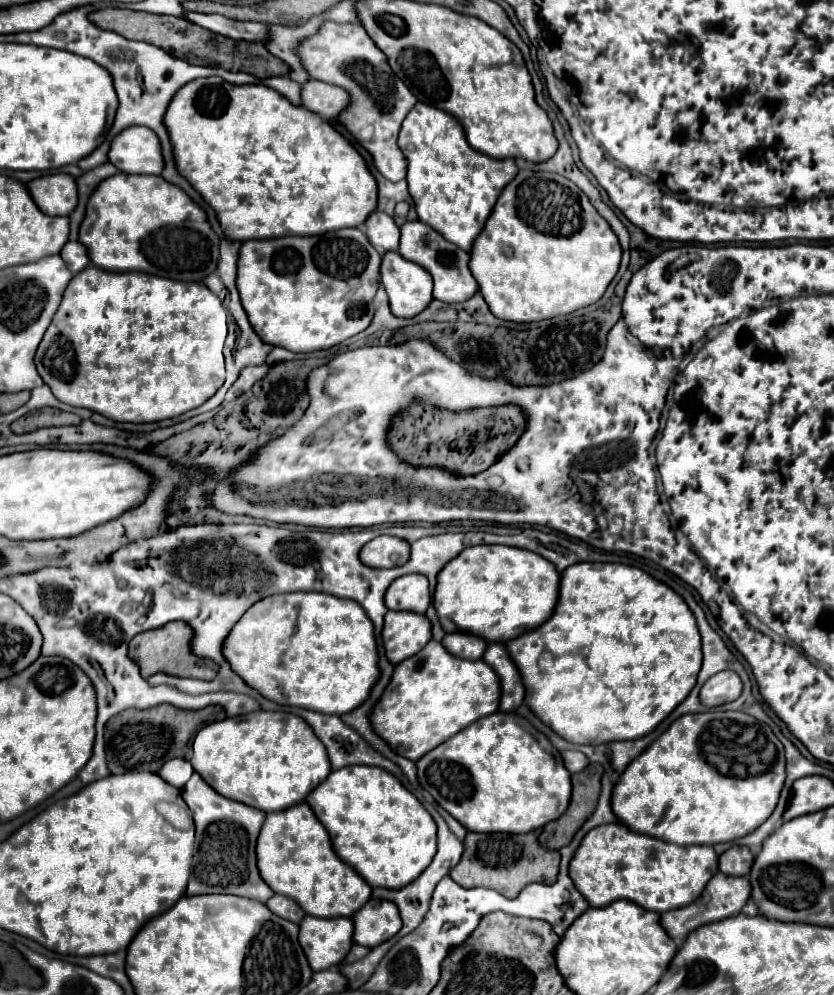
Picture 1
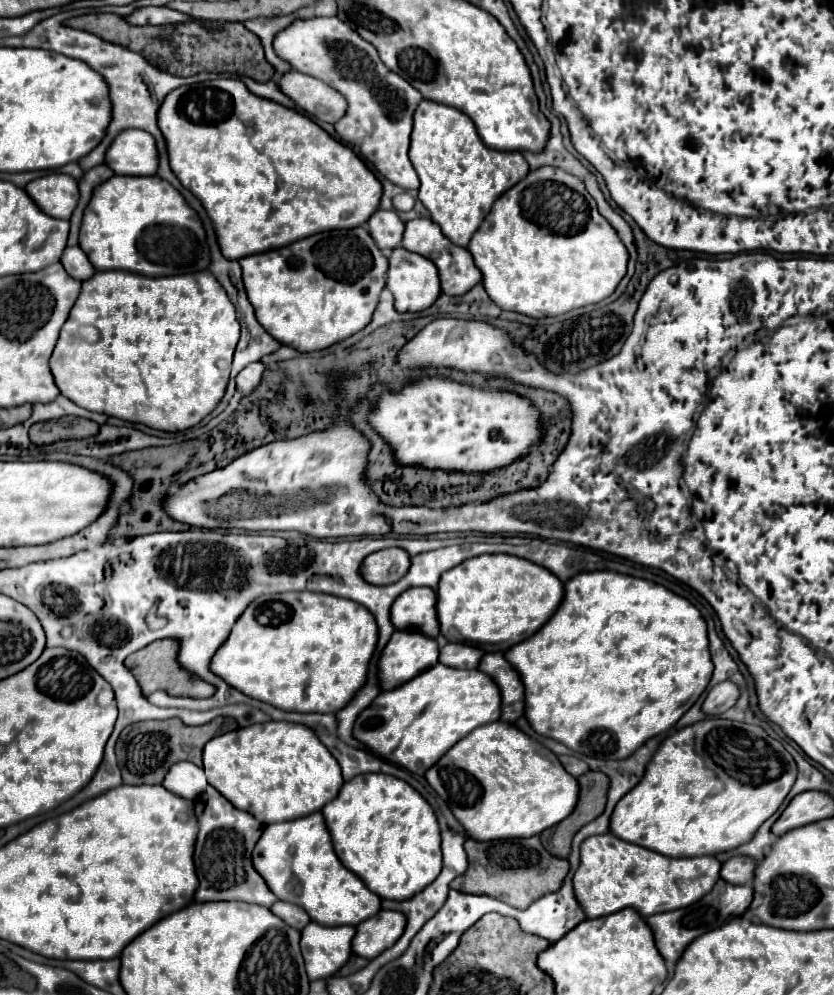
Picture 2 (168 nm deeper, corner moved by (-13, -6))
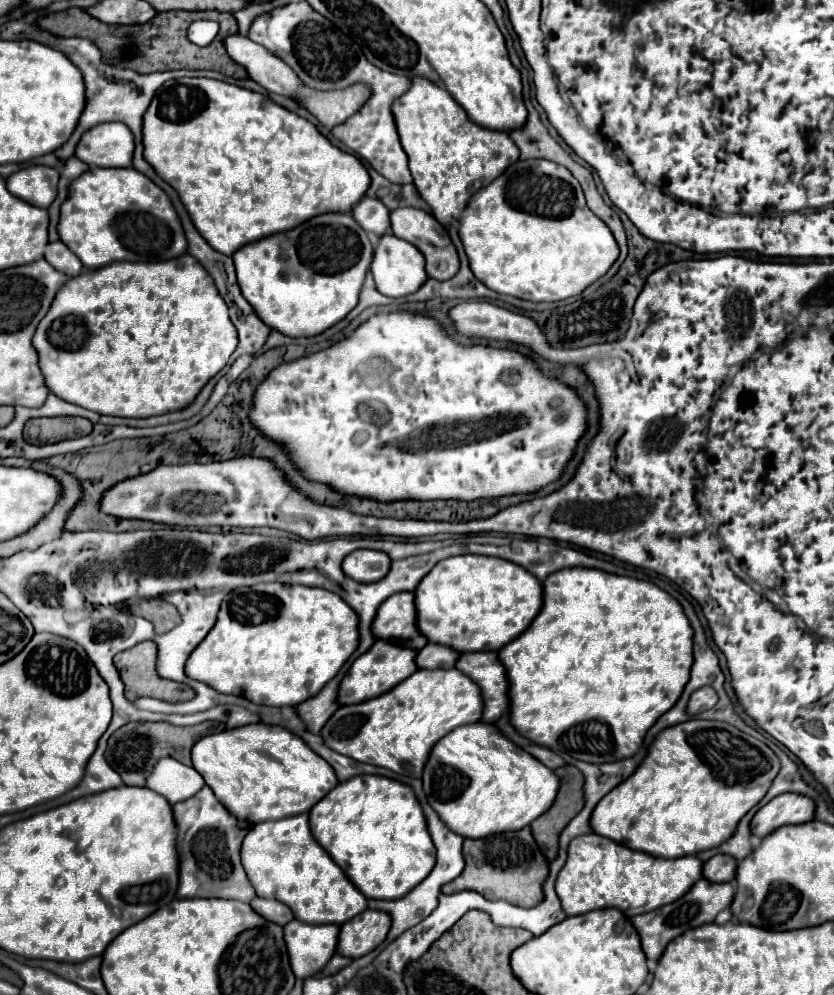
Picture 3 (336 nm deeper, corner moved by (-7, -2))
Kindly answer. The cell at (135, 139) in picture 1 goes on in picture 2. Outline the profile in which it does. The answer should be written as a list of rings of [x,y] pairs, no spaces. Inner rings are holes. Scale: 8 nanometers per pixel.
[[[142,130],[120,132],[108,146],[104,164],[114,174],[154,176],[154,166],[158,166],[154,138]]]

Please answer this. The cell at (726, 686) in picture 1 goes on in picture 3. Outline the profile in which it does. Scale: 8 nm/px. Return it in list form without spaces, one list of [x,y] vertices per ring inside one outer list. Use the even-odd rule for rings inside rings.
[[[706,686],[706,688],[700,688],[696,690],[692,696],[690,696],[690,702],[688,702],[688,714],[700,714],[708,708],[712,708],[714,704],[718,702],[718,694],[716,690],[712,690],[712,686]]]

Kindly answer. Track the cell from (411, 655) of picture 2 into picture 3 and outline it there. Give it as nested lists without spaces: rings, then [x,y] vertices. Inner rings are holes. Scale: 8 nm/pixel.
[[[376,640],[372,644],[372,648],[352,664],[350,672],[342,680],[338,702],[340,704],[354,704],[354,702],[362,702],[368,698],[376,698],[376,696],[392,690],[392,686],[396,686],[398,682],[408,678],[408,674],[414,674],[418,670],[416,654],[418,652],[412,648],[404,648],[404,646],[392,644],[388,640]]]

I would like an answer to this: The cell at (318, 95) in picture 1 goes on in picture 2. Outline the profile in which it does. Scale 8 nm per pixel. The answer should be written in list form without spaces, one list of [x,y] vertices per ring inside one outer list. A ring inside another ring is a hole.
[[[298,70],[282,74],[278,88],[316,120],[336,124],[344,116],[344,96]]]

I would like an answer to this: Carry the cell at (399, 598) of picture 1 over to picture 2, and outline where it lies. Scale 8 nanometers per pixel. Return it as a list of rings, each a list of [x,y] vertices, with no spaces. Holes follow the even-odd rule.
[[[408,588],[392,604],[390,620],[396,630],[414,628],[424,636],[436,638],[440,634],[436,618],[436,592],[432,588]]]

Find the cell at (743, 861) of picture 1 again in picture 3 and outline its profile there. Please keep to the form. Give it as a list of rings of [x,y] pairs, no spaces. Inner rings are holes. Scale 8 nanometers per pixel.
[[[716,854],[708,862],[704,862],[704,878],[710,882],[732,882],[736,878],[738,860],[728,854]]]

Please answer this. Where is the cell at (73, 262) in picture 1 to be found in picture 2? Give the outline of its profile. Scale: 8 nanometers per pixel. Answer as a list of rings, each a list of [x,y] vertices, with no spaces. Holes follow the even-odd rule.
[[[80,246],[66,248],[64,254],[62,254],[62,258],[60,258],[60,264],[64,266],[64,270],[66,270],[72,278],[76,278],[76,280],[80,280],[80,282],[88,280],[88,278],[94,274],[94,268],[90,266],[90,260],[88,260],[86,254],[80,250]]]

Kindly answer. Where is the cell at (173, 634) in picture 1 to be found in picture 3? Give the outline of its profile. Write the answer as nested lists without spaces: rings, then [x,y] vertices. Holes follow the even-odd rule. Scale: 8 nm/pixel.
[[[142,642],[136,648],[114,656],[114,666],[126,684],[126,698],[132,702],[140,696],[160,698],[168,702],[192,700],[196,696],[194,690],[184,690],[184,684],[158,676],[156,658],[158,648],[154,642]]]

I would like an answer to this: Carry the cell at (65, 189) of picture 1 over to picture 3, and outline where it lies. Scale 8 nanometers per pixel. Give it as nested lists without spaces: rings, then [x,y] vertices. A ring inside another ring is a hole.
[[[30,166],[6,180],[6,186],[16,198],[26,200],[32,206],[48,208],[58,194],[58,170],[48,166]]]

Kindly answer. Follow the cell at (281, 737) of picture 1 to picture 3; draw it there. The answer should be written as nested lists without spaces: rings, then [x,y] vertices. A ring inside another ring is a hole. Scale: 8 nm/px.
[[[264,722],[200,738],[192,748],[192,764],[224,808],[252,824],[308,812],[328,790],[338,786],[332,766],[308,744],[284,726]]]

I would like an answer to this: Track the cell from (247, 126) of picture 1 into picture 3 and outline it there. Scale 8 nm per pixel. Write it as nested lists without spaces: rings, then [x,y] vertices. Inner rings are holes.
[[[180,78],[160,86],[144,114],[144,158],[180,194],[202,238],[226,256],[248,242],[292,230],[308,218],[328,212],[348,214],[370,186],[362,162],[332,146],[314,124],[274,104],[268,96],[214,78]]]

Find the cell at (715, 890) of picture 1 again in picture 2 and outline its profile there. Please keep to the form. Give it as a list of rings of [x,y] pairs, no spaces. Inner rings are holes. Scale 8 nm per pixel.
[[[718,880],[714,884],[714,888],[702,896],[698,902],[694,902],[692,906],[686,906],[686,908],[680,908],[680,910],[672,910],[672,912],[662,912],[662,914],[654,914],[650,918],[646,918],[650,930],[654,932],[654,942],[656,942],[656,948],[658,952],[662,954],[664,962],[666,962],[666,968],[668,972],[672,974],[674,972],[674,966],[678,962],[678,958],[682,956],[682,950],[698,936],[702,936],[704,932],[710,932],[718,926],[724,926],[730,918],[736,918],[736,916],[742,916],[746,912],[746,908],[750,906],[752,902],[752,896],[754,896],[754,890],[750,886],[734,886],[734,884],[728,884],[724,880]]]

